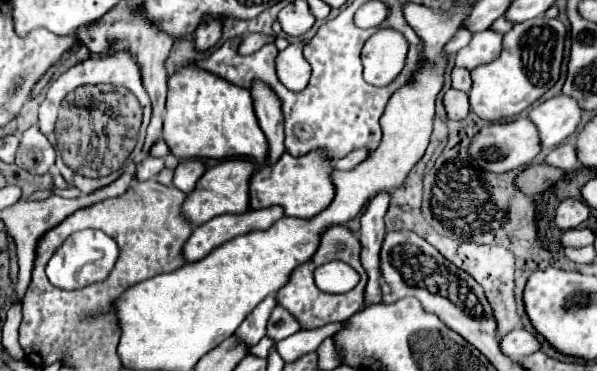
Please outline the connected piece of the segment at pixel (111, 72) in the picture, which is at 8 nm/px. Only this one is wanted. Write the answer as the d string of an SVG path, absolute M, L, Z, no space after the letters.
M120 50L120 52L114 52L114 54L108 54L108 56L90 56L88 60L72 66L70 70L66 70L64 74L60 74L48 88L48 94L46 94L46 100L40 104L40 130L42 134L46 134L50 140L54 136L54 122L56 122L56 116L58 116L58 108L60 108L60 102L64 100L64 96L68 92L72 92L74 88L82 86L82 84L102 84L102 82L108 82L108 84L120 84L120 86L126 86L128 90L134 92L134 96L140 100L140 106L144 110L144 122L142 122L142 134L148 126L148 120L150 120L150 98L144 90L144 84L142 84L142 76L140 76L140 68L136 64L134 58L130 58L130 52L126 50Z

